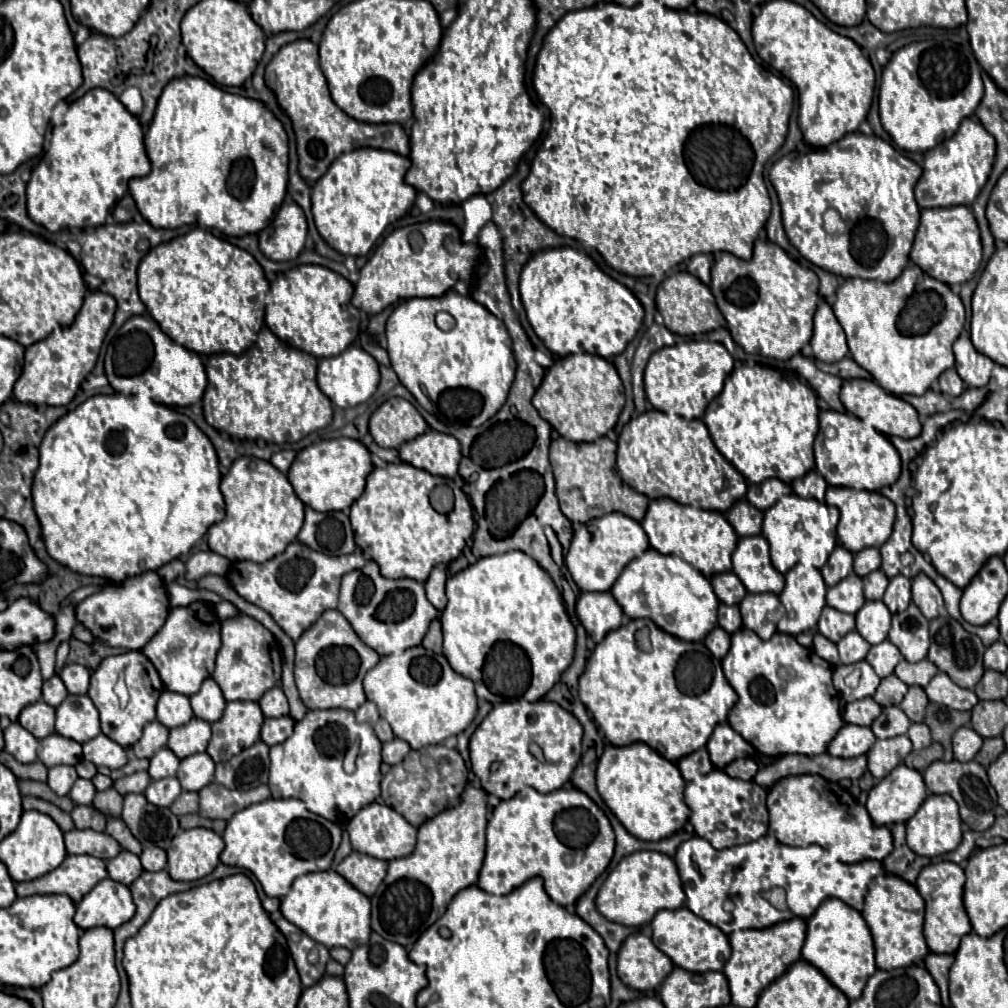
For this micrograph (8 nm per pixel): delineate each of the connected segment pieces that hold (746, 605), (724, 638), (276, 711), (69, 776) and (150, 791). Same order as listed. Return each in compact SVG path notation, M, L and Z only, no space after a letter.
M747 593L745 599L739 603L743 625L751 631L757 631L761 639L769 639L777 627L773 621L767 621L767 615L773 613L781 605L775 593Z
M715 627L707 637L705 637L705 645L709 647L709 651L713 653L713 657L721 659L727 655L729 651L729 633L721 627Z
M273 687L269 691L265 691L265 695L259 699L261 711L265 717L281 717L281 715L289 715L289 705L287 705L287 697L283 693L281 687Z
M55 765L55 767L49 767L47 783L57 795L67 795L77 777L79 775L77 775L75 767L71 767L71 765Z
M175 777L155 779L145 789L145 797L157 807L169 807L177 799L179 793L181 793L181 785L179 785L179 781Z

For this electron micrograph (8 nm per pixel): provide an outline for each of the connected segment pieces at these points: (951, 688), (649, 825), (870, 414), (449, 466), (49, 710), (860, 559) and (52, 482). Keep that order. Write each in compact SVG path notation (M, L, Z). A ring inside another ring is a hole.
M937 673L925 687L929 701L953 707L953 709L971 709L979 699L971 689L963 689L945 673Z
M631 743L625 747L607 745L599 757L596 786L623 827L639 839L659 841L669 837L679 831L689 817L689 807L683 801L685 779L681 779L677 765L657 755L657 751L645 743Z
M847 379L847 381L843 381L841 403L845 405L845 409L849 413L871 423L877 431L881 431L885 435L899 435L903 439L911 439L921 433L921 421L919 421L917 409L911 403L903 401L901 397L887 393L873 379Z
M429 429L427 433L399 447L401 461L433 475L453 477L461 459L461 445L453 435Z
M35 701L21 711L19 723L37 739L43 739L55 731L55 709L45 701Z
M867 547L859 553L855 553L855 565L853 565L853 571L859 575L859 577L865 577L869 571L875 571L879 569L881 565L881 553L877 547Z
M125 393L93 395L85 403L81 403L77 409L63 415L45 433L45 439L41 443L41 465L39 465L39 469L35 473L35 481L33 481L33 505L35 505L35 513L39 517L39 523L41 523L47 553L55 561L63 563L65 567L69 567L77 573L107 577L107 579L119 583L127 577L135 577L145 571L157 571L159 567L177 559L179 555L189 553L189 549L195 545L195 541L201 539L213 523L219 523L225 517L225 503L223 503L223 495L219 491L219 481L221 481L221 473L219 473L219 459L215 453L215 447L209 441L209 437L187 415L177 413L171 407L159 405L145 395L125 395Z

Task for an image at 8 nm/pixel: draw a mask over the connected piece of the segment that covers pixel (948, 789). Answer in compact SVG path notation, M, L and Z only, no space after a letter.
M933 761L925 771L923 771L923 779L929 791L933 793L947 793L951 795L957 803L959 803L959 811L961 811L961 819L965 823L973 821L975 823L975 831L985 831L987 827L993 825L995 821L995 807L997 807L997 793L995 789L989 785L985 767L979 765L977 761Z

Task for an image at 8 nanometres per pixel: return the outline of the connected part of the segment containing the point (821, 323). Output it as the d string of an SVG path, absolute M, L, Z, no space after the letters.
M821 301L815 311L815 329L811 337L811 347L813 347L813 357L827 363L839 361L849 353L843 327L839 325L827 301Z

